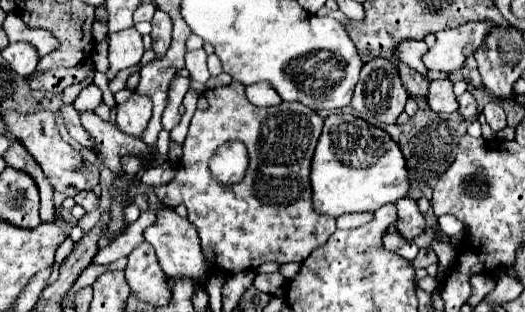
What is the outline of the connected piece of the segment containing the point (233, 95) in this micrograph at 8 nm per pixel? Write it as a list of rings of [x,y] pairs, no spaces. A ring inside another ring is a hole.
[[[230,82],[228,86],[206,90],[204,96],[208,98],[208,110],[200,112],[196,110],[188,136],[182,146],[182,158],[180,168],[176,170],[176,176],[170,184],[154,188],[154,192],[160,196],[162,204],[178,206],[184,204],[188,208],[188,220],[196,228],[202,254],[206,262],[212,268],[228,270],[228,274],[238,274],[242,270],[258,268],[264,262],[302,262],[308,258],[308,254],[326,244],[326,240],[336,230],[336,220],[330,220],[330,216],[318,216],[312,208],[310,200],[310,160],[318,142],[318,136],[322,132],[324,120],[310,108],[294,102],[294,104],[282,104],[280,108],[270,108],[274,114],[270,114],[268,108],[256,108],[248,102],[244,96],[244,86],[238,82]],[[226,140],[242,140],[250,154],[250,166],[246,170],[246,176],[242,182],[226,188],[224,184],[218,184],[210,176],[208,160],[214,152],[214,148],[222,146]]]

